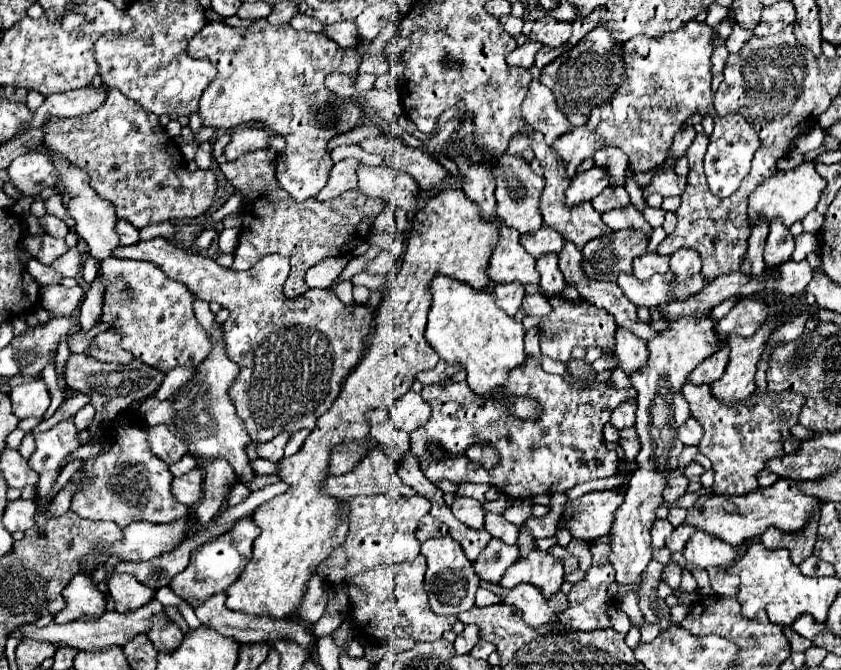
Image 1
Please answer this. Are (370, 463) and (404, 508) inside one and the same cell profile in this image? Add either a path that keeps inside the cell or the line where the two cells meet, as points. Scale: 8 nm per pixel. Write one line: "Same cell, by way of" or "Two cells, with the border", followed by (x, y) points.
Two cells, with the border (341, 501), (348, 501), (351, 497), (354, 496), (392, 494), (396, 496), (405, 496), (409, 498), (416, 494)

